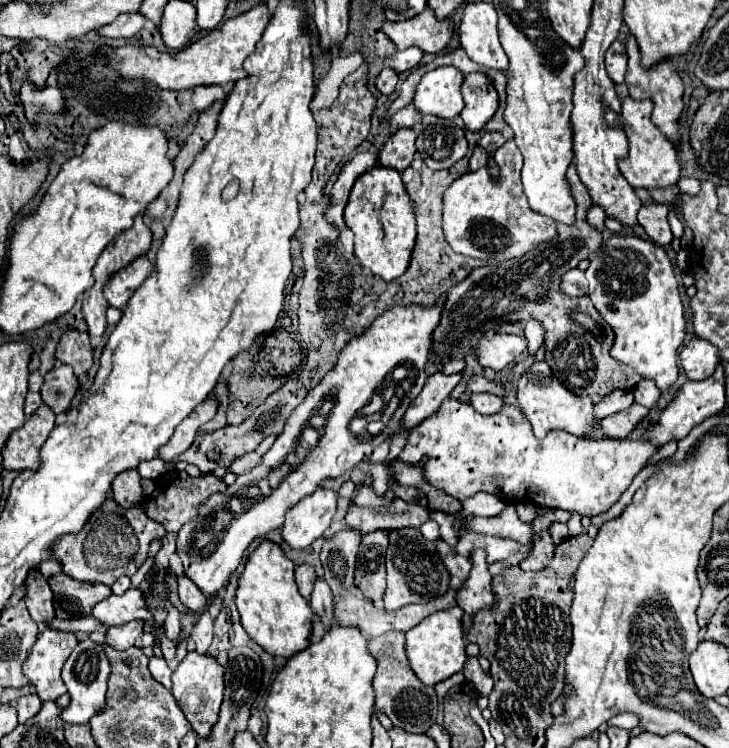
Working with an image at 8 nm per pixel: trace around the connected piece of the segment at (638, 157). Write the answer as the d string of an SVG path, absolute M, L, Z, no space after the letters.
M626 98L622 102L622 118L626 124L628 132L628 142L630 142L630 158L626 158L620 166L622 176L628 180L632 188L672 188L680 180L680 164L678 164L678 154L670 142L666 142L666 136L652 124L650 120L652 112L652 102L642 100L636 102L632 98Z

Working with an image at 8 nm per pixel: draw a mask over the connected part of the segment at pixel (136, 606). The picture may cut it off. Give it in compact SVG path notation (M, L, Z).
M130 588L122 596L112 594L106 600L100 600L92 608L92 616L106 628L122 626L132 620L144 620L144 628L148 632L154 632L154 616L146 610L142 590Z

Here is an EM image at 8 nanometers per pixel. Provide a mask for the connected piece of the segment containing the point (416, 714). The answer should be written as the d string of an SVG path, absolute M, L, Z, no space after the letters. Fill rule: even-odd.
M384 634L382 638L372 638L368 642L374 658L378 660L378 670L374 676L376 690L376 710L384 712L394 726L410 732L426 732L438 714L436 692L430 686L424 686L414 672L410 672L410 664L404 652L404 634Z

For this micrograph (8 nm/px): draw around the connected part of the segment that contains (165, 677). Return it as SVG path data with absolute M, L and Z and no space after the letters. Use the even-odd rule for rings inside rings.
M150 658L150 664L148 664L154 680L158 680L162 686L166 688L172 688L172 670L168 668L168 664L164 662L164 658Z

